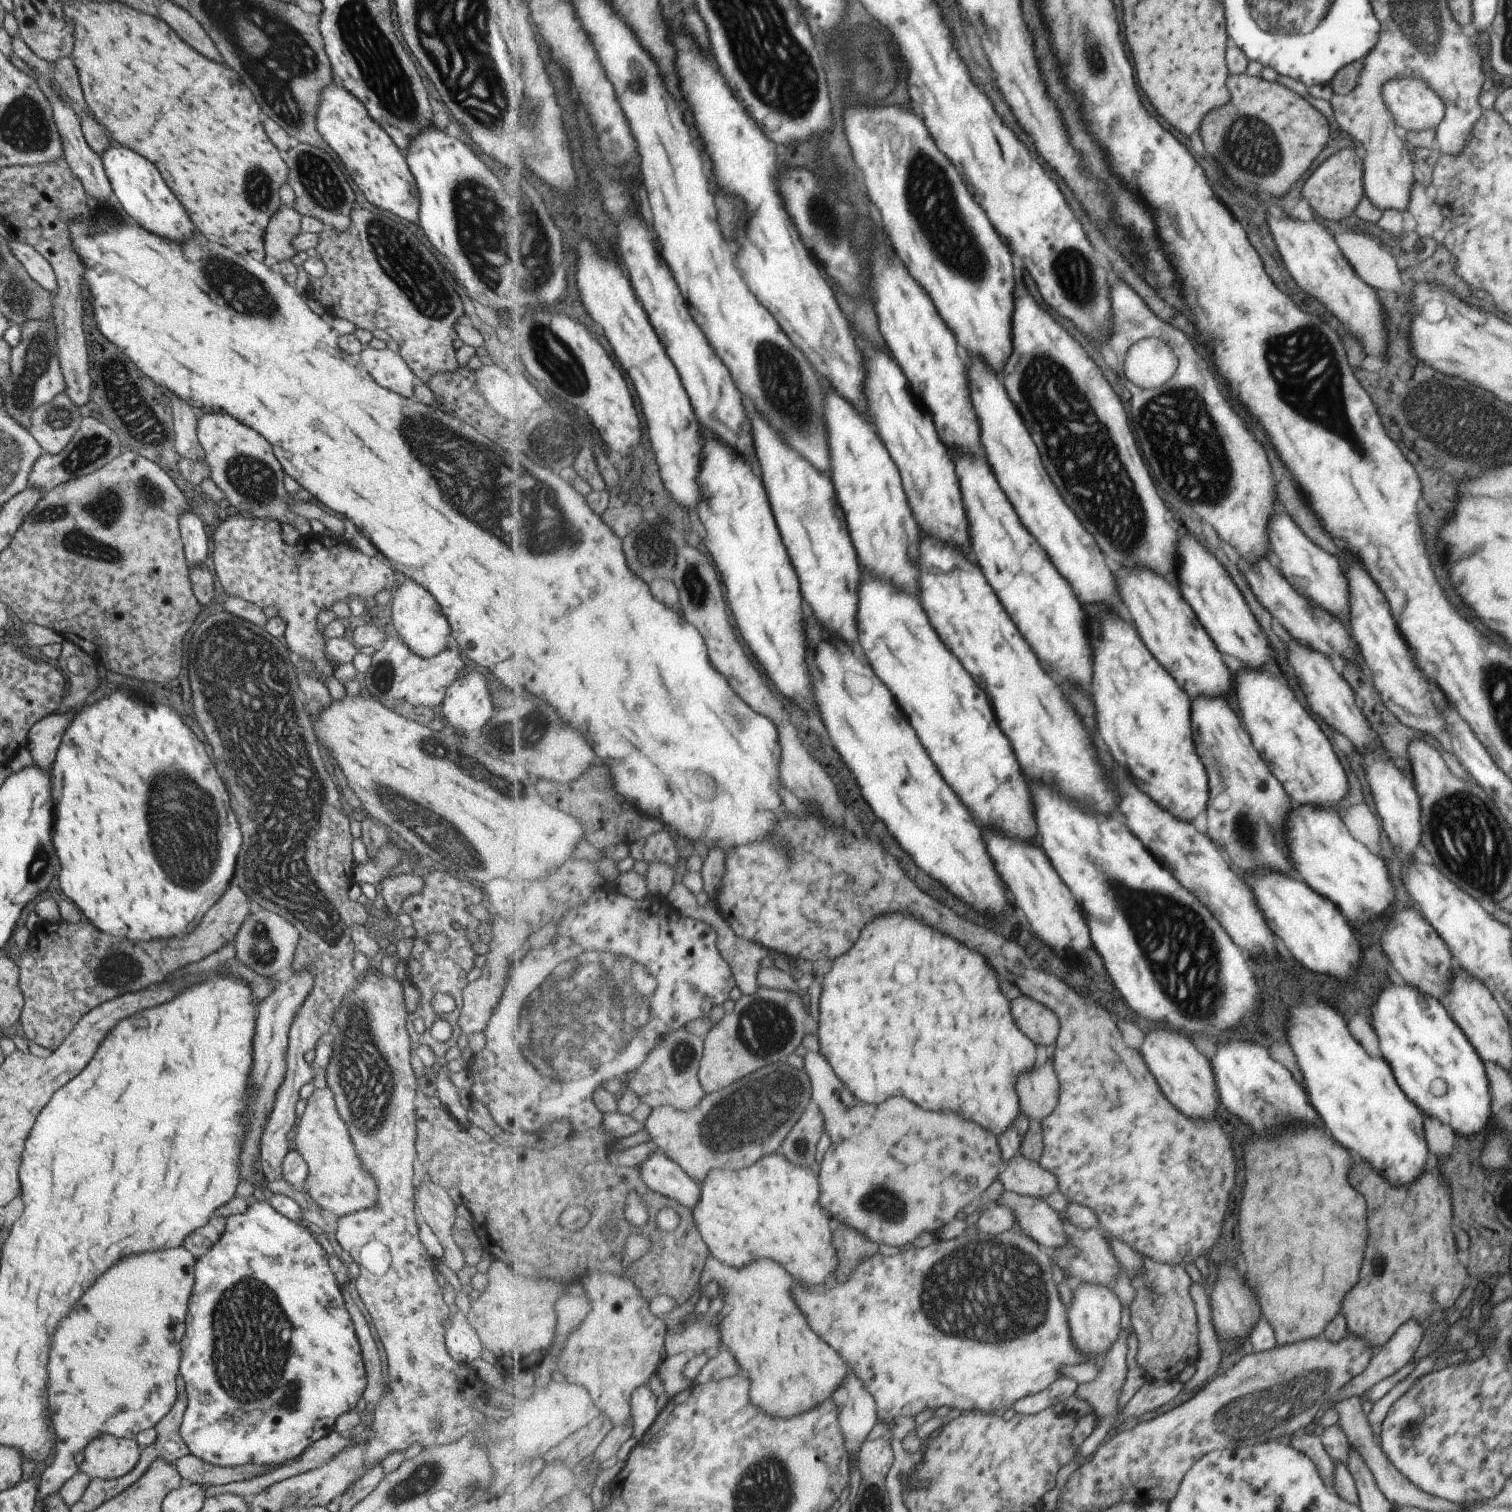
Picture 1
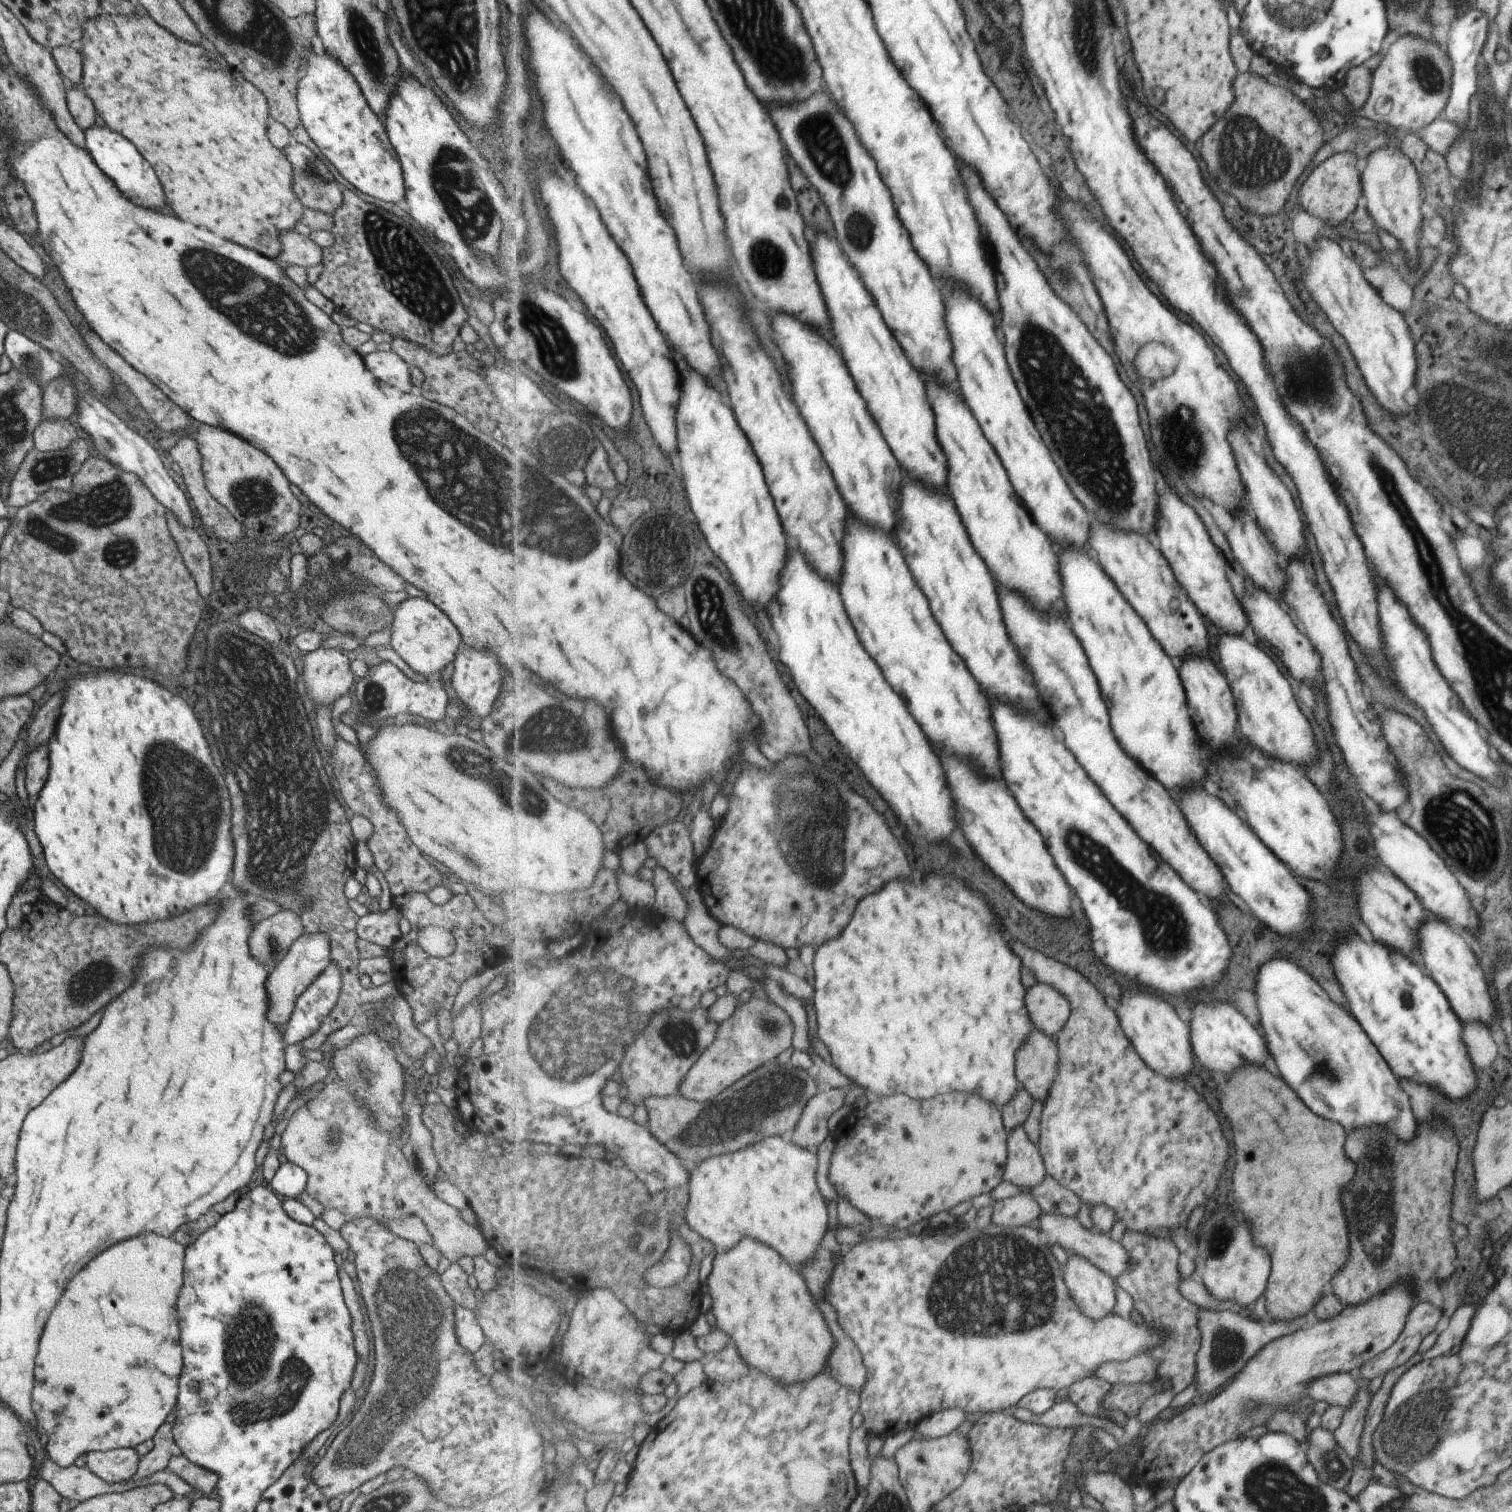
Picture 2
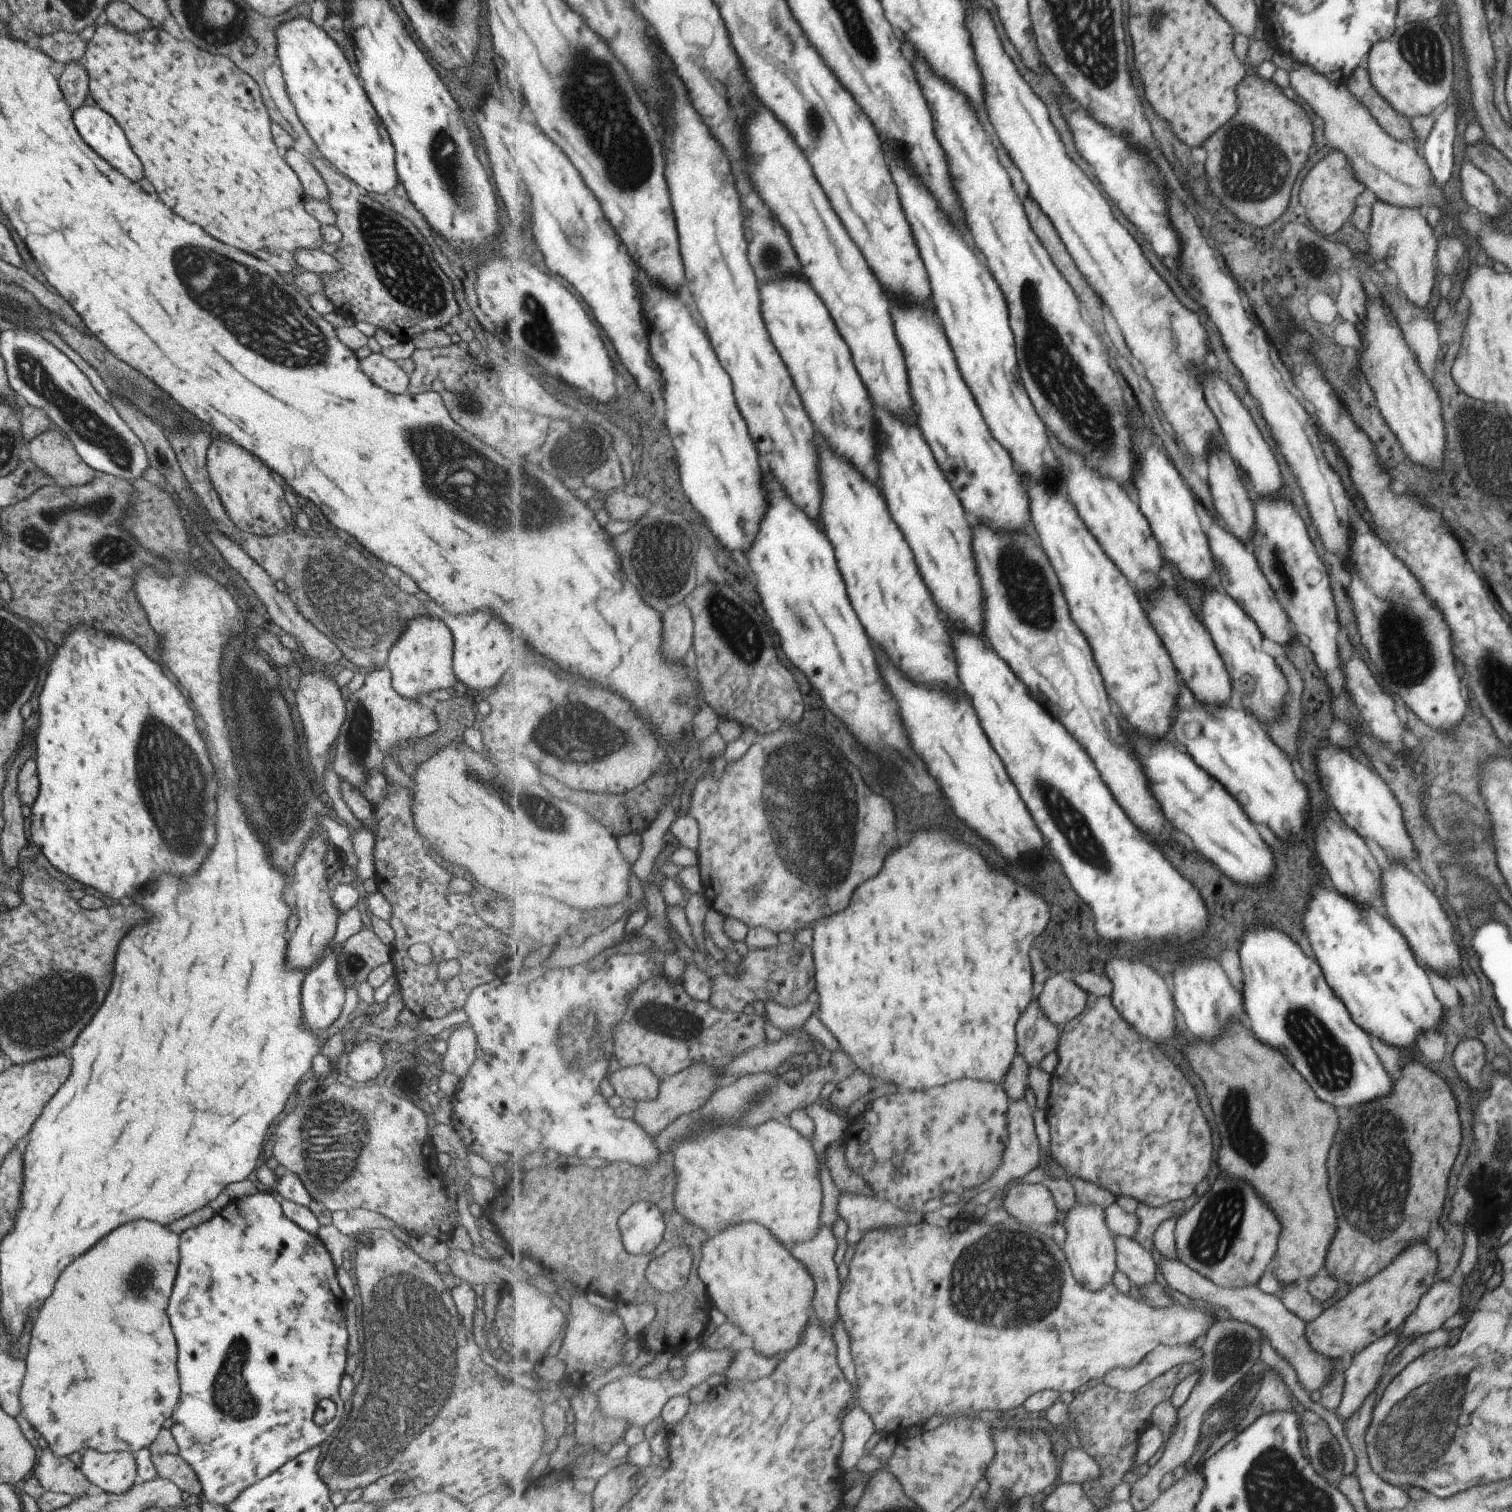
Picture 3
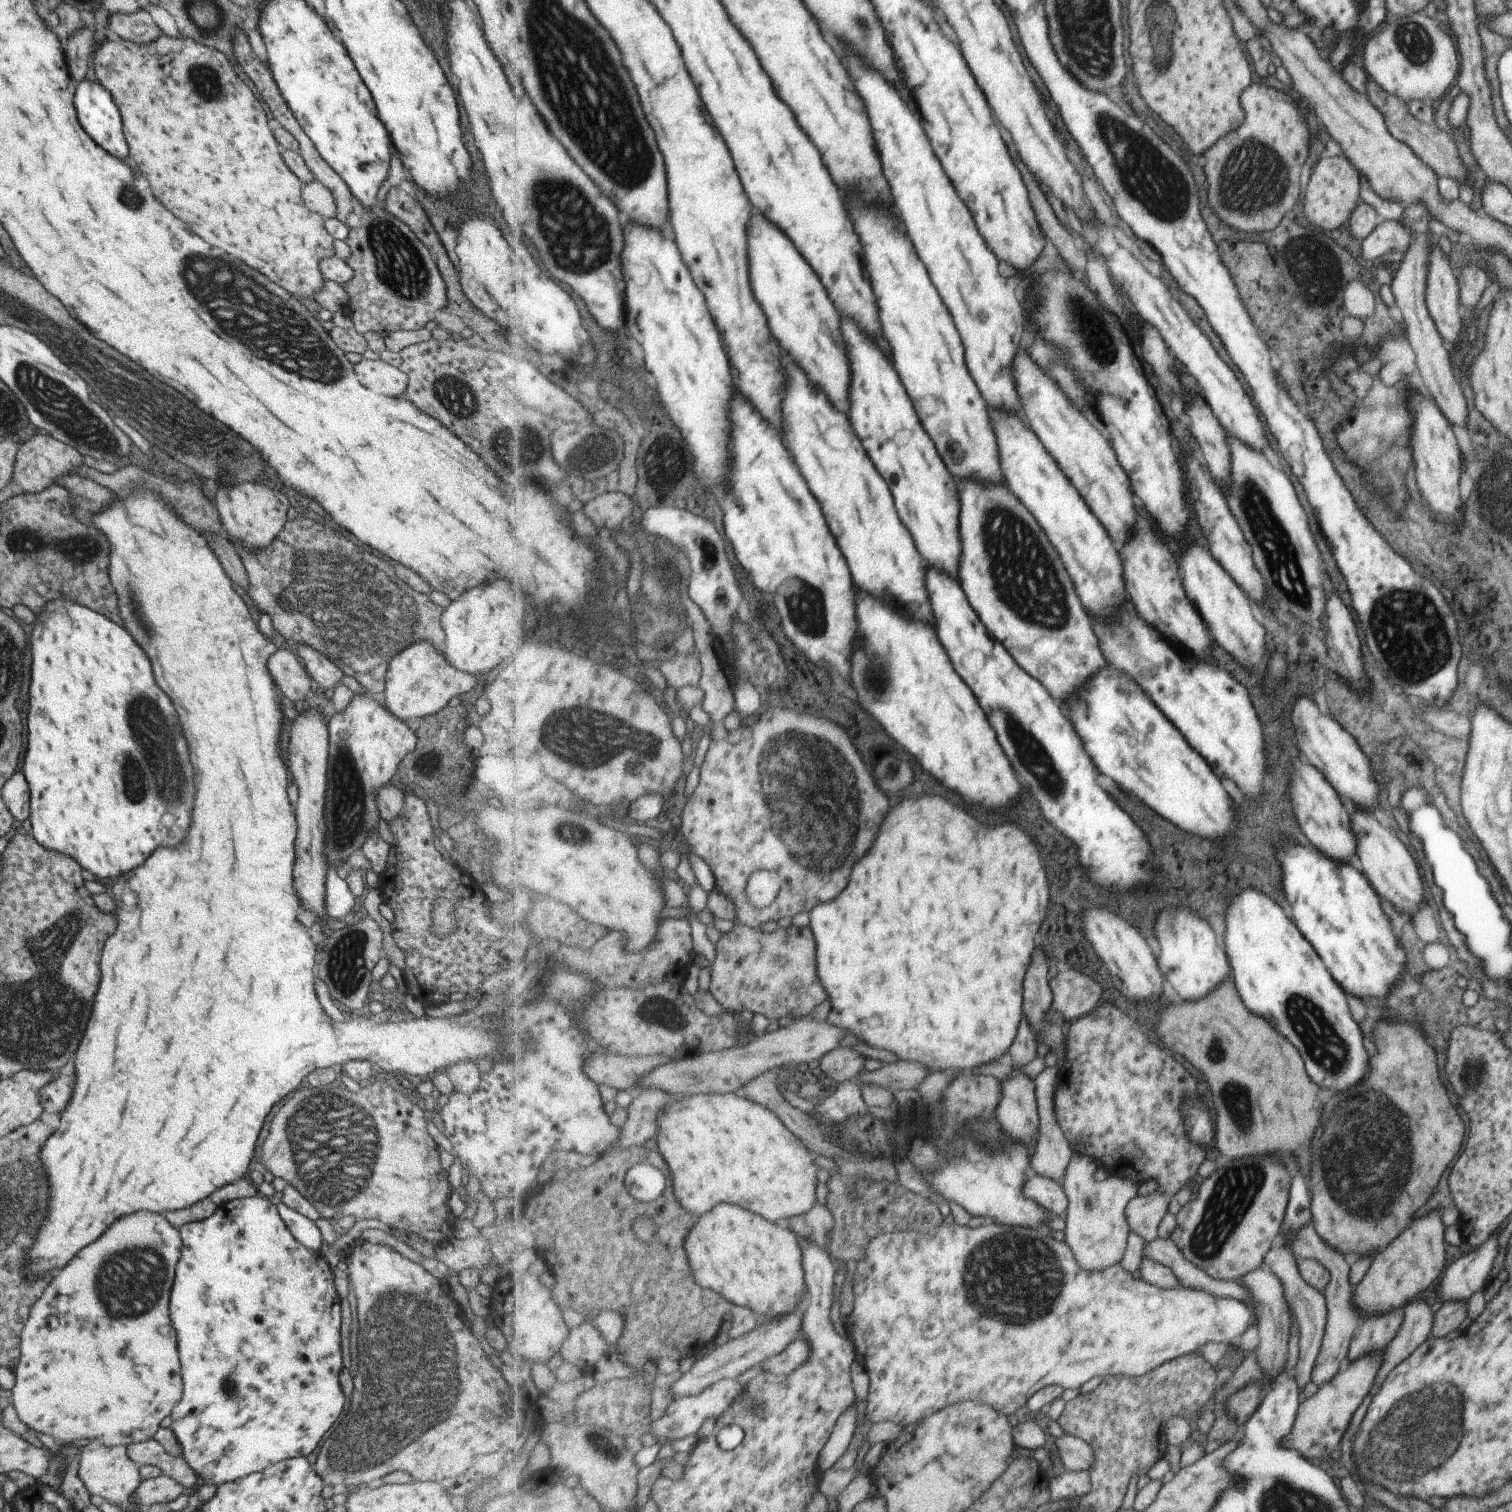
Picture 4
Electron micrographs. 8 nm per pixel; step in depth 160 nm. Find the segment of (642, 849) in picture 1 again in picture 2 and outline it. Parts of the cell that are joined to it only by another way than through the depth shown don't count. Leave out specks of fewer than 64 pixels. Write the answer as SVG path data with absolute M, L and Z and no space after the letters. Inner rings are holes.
M671 821L658 826L643 843L648 856L657 865L666 868L682 889L697 884L691 831L683 821Z

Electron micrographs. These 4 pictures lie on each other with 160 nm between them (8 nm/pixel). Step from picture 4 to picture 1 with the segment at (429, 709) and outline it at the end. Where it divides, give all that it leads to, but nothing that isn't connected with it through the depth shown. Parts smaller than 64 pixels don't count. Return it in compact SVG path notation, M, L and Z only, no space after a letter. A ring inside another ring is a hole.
M407 577L400 578L396 582L394 591L395 596L390 601L390 629L407 646L407 650L411 650L411 654L419 658L431 658L431 656L437 656L441 650L449 648L448 636L451 636L451 630L431 594L427 594L421 586L417 586Z

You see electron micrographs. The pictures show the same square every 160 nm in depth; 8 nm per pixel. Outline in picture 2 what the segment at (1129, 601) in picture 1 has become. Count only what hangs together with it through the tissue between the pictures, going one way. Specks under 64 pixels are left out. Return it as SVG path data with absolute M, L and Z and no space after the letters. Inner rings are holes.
M1097 528L1091 534L1091 550L1099 554L1099 562L1103 562L1103 566L1107 566L1107 574L1119 582L1119 590L1131 598L1135 610L1147 618L1147 626L1151 626L1155 638L1163 642L1163 648L1171 658L1185 658L1187 654L1203 654L1207 650L1209 642L1203 618L1175 582L1175 574L1165 556L1145 536Z

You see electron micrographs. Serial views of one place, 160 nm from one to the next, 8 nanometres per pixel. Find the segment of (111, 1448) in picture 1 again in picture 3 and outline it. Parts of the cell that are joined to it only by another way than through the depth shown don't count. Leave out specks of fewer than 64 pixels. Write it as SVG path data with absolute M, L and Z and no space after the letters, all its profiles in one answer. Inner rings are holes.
M86 1449L81 1454L79 1468L88 1484L94 1484L106 1493L121 1494L135 1483L134 1457L134 1453L127 1451L103 1454Z

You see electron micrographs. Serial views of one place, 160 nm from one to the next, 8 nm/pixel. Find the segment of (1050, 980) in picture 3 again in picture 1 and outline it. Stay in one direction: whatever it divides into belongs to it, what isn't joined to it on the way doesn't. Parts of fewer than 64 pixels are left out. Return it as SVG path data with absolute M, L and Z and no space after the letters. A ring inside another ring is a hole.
M1021 994L1011 1010L1015 1010L1015 1022L1019 1024L1019 1030L1023 1030L1023 1034L1035 1044L1051 1046L1057 1042L1061 1022L1053 1008L1047 1008L1047 1004Z

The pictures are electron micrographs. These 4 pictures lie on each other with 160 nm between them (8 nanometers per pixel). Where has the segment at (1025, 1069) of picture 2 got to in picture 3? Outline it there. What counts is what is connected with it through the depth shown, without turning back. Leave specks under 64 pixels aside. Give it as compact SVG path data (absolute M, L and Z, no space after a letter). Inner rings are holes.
M1038 998L1029 1005L1016 1026L1018 1053L1028 1062L1030 1070L1039 1067L1043 1058L1051 1052L1057 1052L1061 1035L1038 1003Z

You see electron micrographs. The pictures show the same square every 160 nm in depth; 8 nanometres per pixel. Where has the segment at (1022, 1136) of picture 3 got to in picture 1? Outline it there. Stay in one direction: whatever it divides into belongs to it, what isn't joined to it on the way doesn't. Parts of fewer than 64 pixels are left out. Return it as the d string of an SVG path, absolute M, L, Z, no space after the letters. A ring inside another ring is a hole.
M1023 1154L1006 1164L1005 1171L999 1179L1006 1191L1037 1199L1043 1199L1059 1191L1057 1176L1047 1172L1039 1162L1029 1160Z

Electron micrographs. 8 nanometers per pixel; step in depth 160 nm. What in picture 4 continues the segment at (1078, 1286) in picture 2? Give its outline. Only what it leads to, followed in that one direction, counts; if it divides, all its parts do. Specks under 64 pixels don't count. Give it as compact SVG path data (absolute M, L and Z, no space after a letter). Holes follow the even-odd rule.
M1075 1152L1061 1184L1069 1199L1065 1214L1065 1242L1086 1271L1105 1271L1119 1265L1132 1233L1126 1208L1139 1194L1139 1183L1117 1175L1106 1176L1092 1156Z

